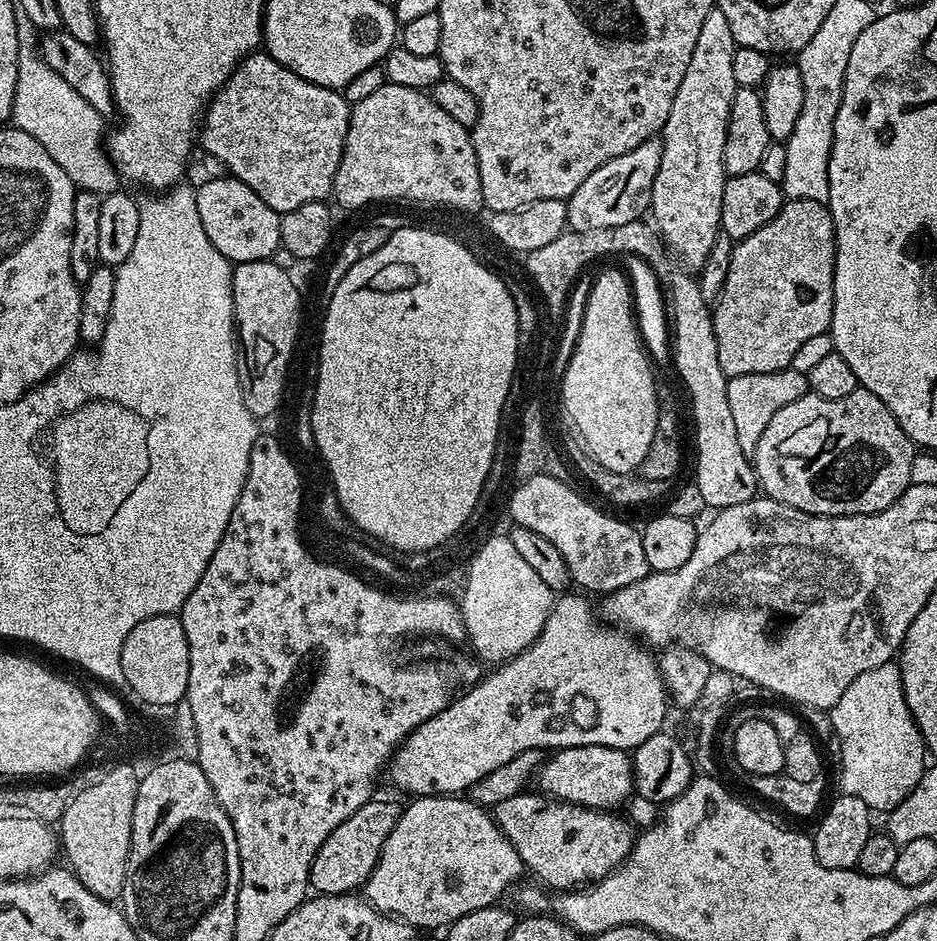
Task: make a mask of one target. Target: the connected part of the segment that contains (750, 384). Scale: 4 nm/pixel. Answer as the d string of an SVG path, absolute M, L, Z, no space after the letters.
M793 368L774 370L770 374L738 374L728 377L726 398L730 402L730 414L734 417L734 427L742 450L755 454L758 438L762 438L762 430L770 426L770 418L774 418L782 406L790 406L790 402L809 395L809 392L807 375Z

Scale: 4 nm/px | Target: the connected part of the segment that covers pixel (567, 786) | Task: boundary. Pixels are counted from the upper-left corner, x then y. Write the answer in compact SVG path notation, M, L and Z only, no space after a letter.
M574 746L551 753L538 769L539 791L553 800L577 804L583 808L616 810L633 795L632 757L623 748L610 746Z

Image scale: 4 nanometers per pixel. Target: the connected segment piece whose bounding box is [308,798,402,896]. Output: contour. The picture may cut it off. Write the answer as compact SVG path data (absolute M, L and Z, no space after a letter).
M373 798L354 810L354 814L350 814L350 818L346 818L346 822L342 822L342 826L338 826L338 830L334 830L326 842L322 842L308 871L311 891L322 896L342 896L363 889L380 860L382 846L386 838L390 838L401 811L401 805L379 798Z

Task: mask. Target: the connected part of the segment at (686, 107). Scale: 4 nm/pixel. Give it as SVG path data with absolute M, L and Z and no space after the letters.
M713 6L698 30L698 42L694 42L690 66L686 66L686 75L682 78L670 115L660 133L663 142L662 160L651 191L650 216L653 216L651 219L667 249L674 256L676 254L683 263L681 265L690 272L698 272L702 268L720 233L722 191L728 177L724 162L726 130L730 106L738 87L734 78L734 54L737 47L734 34L730 34L730 22L726 22L726 14Z

